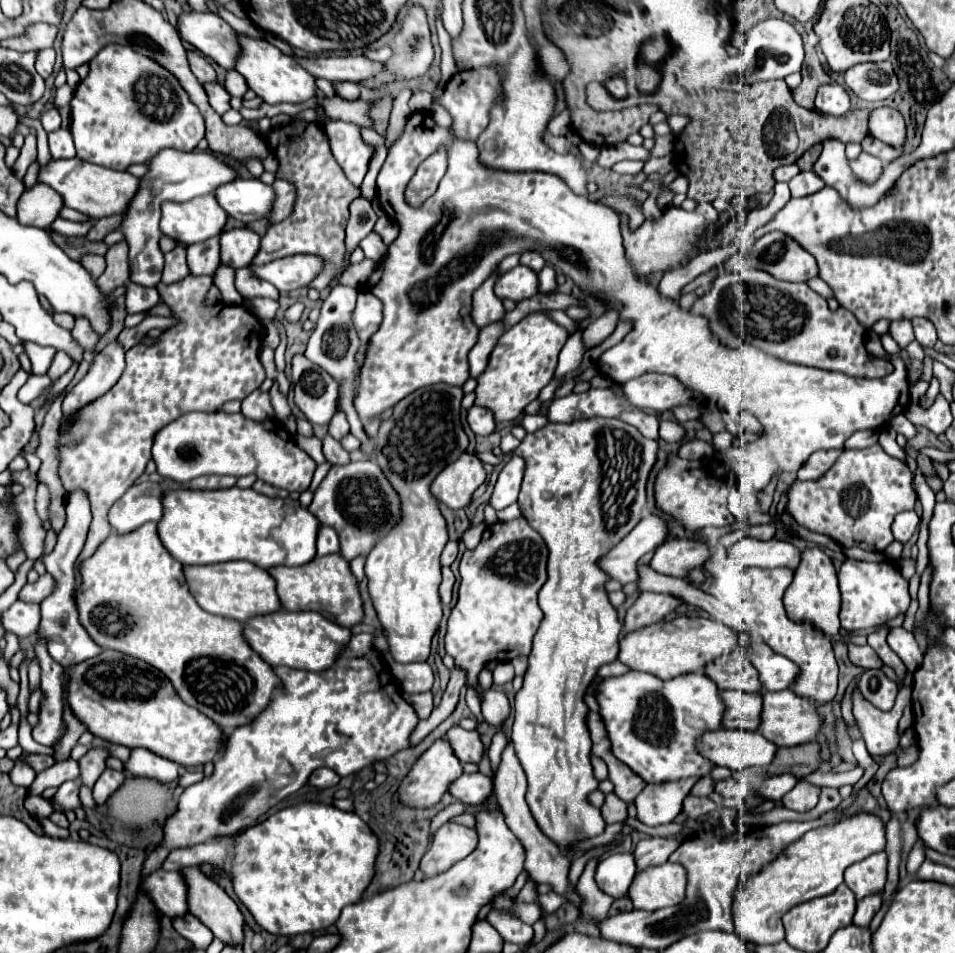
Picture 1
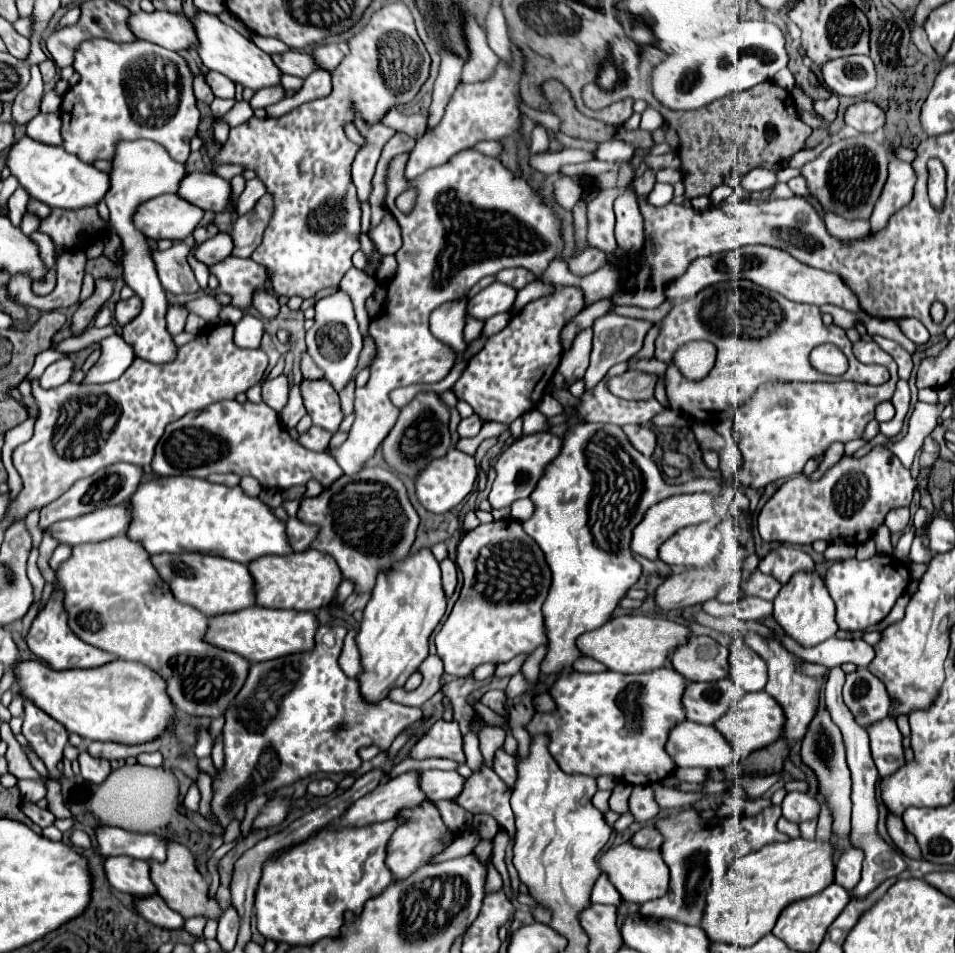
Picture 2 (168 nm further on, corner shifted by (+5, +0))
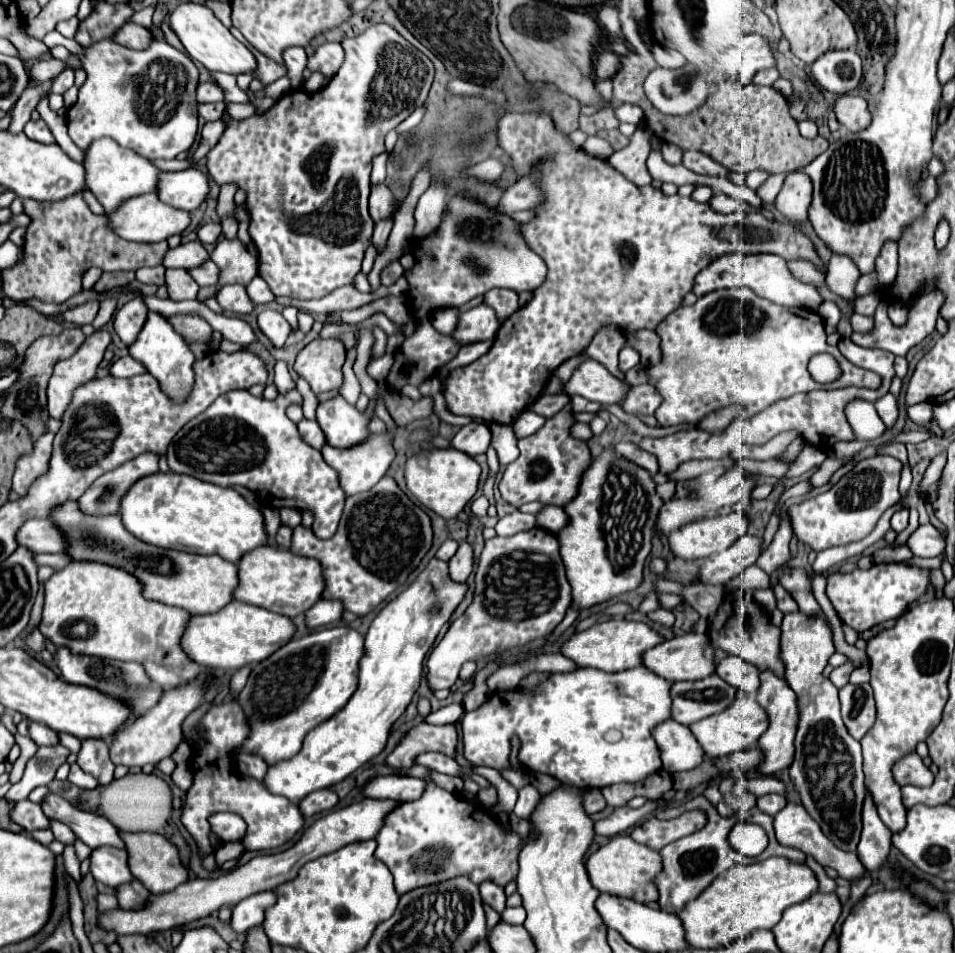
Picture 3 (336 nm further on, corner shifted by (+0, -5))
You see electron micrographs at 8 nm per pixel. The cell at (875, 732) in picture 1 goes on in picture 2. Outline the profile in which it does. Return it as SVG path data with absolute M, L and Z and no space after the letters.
M886 717L886 719L870 725L866 731L870 735L872 757L874 757L878 771L880 771L880 777L888 777L896 769L906 765L902 735L898 731L896 721Z

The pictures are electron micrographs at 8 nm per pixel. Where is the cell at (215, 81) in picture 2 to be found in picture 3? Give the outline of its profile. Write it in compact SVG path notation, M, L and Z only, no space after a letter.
M203 82L197 88L197 98L199 102L225 102L223 88L215 82Z

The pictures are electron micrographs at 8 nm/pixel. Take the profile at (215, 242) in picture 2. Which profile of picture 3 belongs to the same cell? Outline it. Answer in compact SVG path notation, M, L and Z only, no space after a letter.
M187 242L187 244L181 244L173 250L169 250L165 254L165 268L185 268L185 270L191 270L191 268L197 268L201 266L203 262L209 260L209 252L203 248L201 242Z

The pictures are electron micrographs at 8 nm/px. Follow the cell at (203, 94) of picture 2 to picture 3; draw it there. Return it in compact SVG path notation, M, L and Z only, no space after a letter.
M217 102L217 104L199 104L199 114L205 120L219 120L219 118L223 118L223 110L225 110L223 102Z

